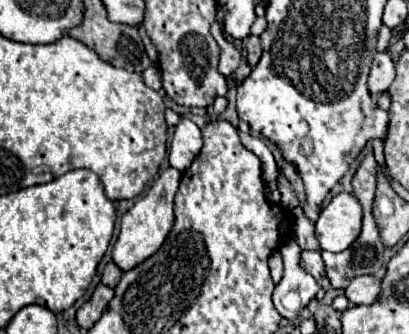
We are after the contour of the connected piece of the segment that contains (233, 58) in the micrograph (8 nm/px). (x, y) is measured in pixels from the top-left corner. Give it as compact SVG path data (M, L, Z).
M218 22L212 24L212 36L216 38L216 42L218 42L220 50L222 50L220 62L218 62L218 70L220 70L220 74L230 76L230 74L238 68L238 64L240 64L240 52L238 52L238 50L224 38L222 28L220 28Z

